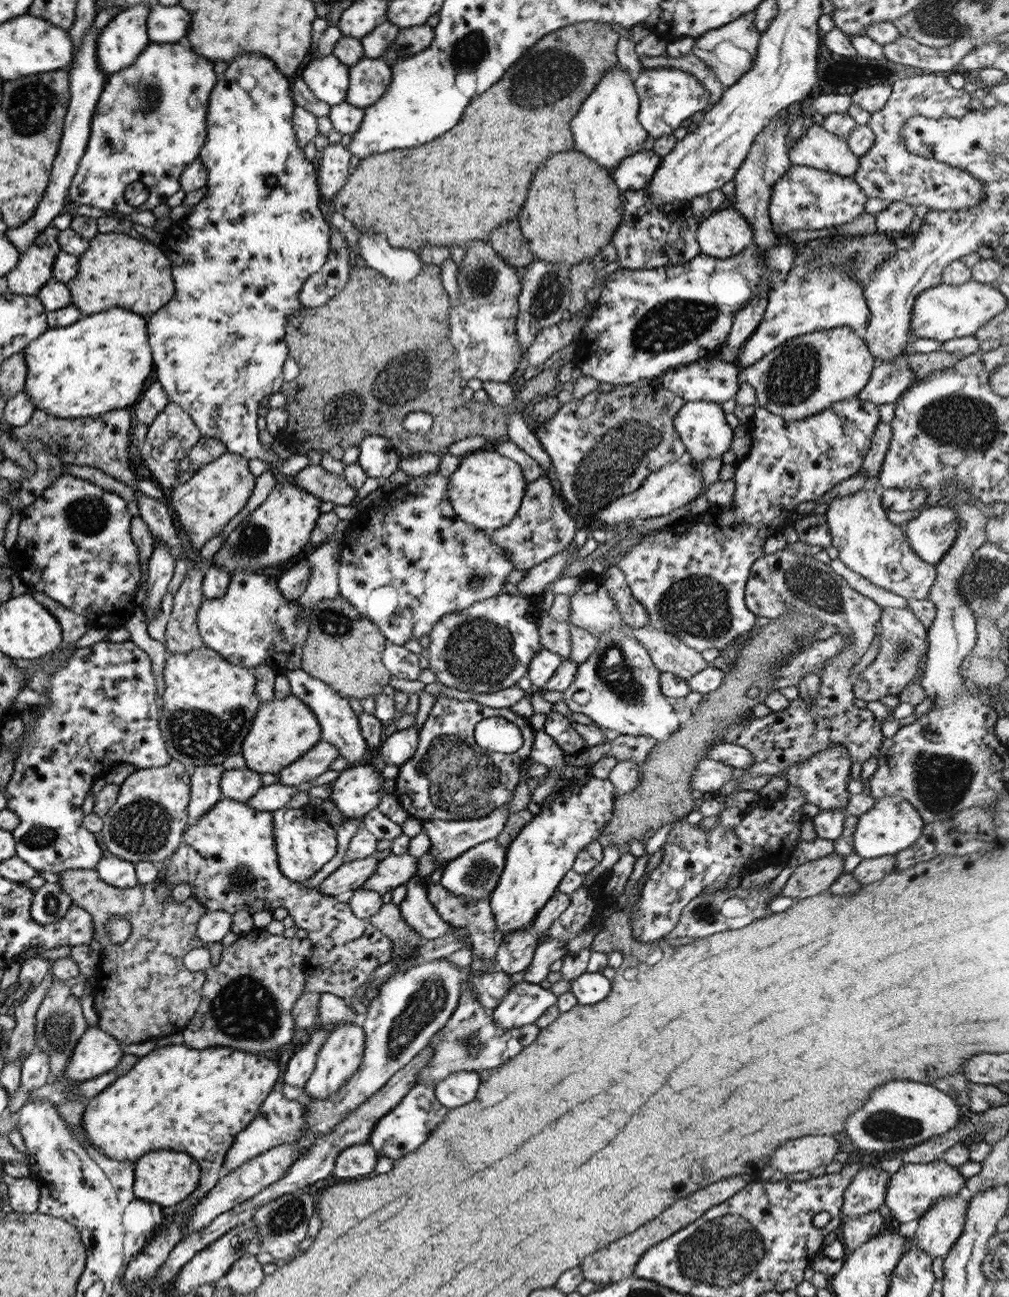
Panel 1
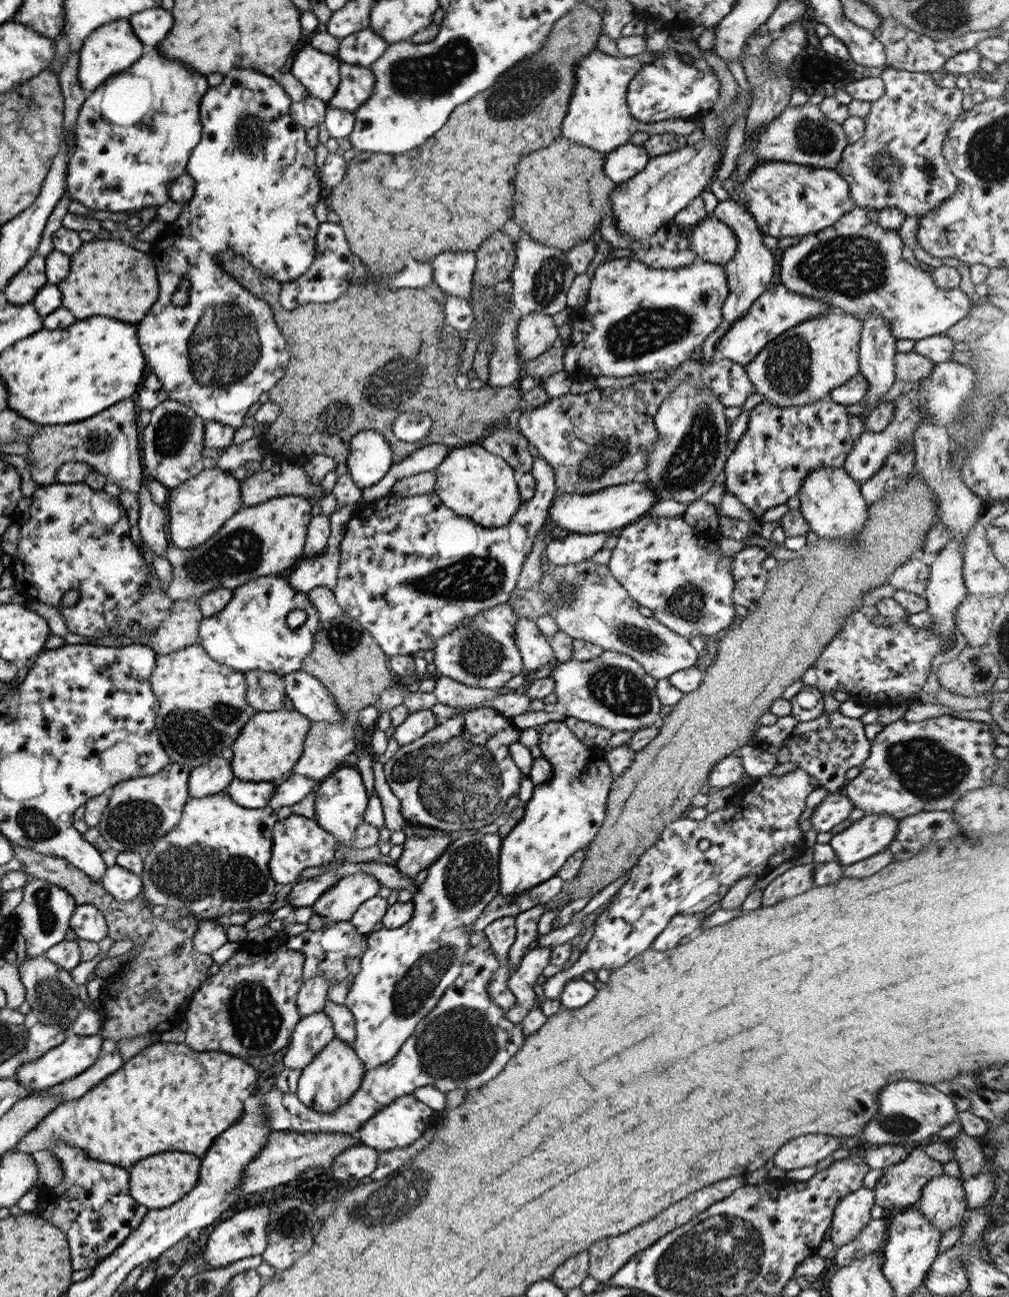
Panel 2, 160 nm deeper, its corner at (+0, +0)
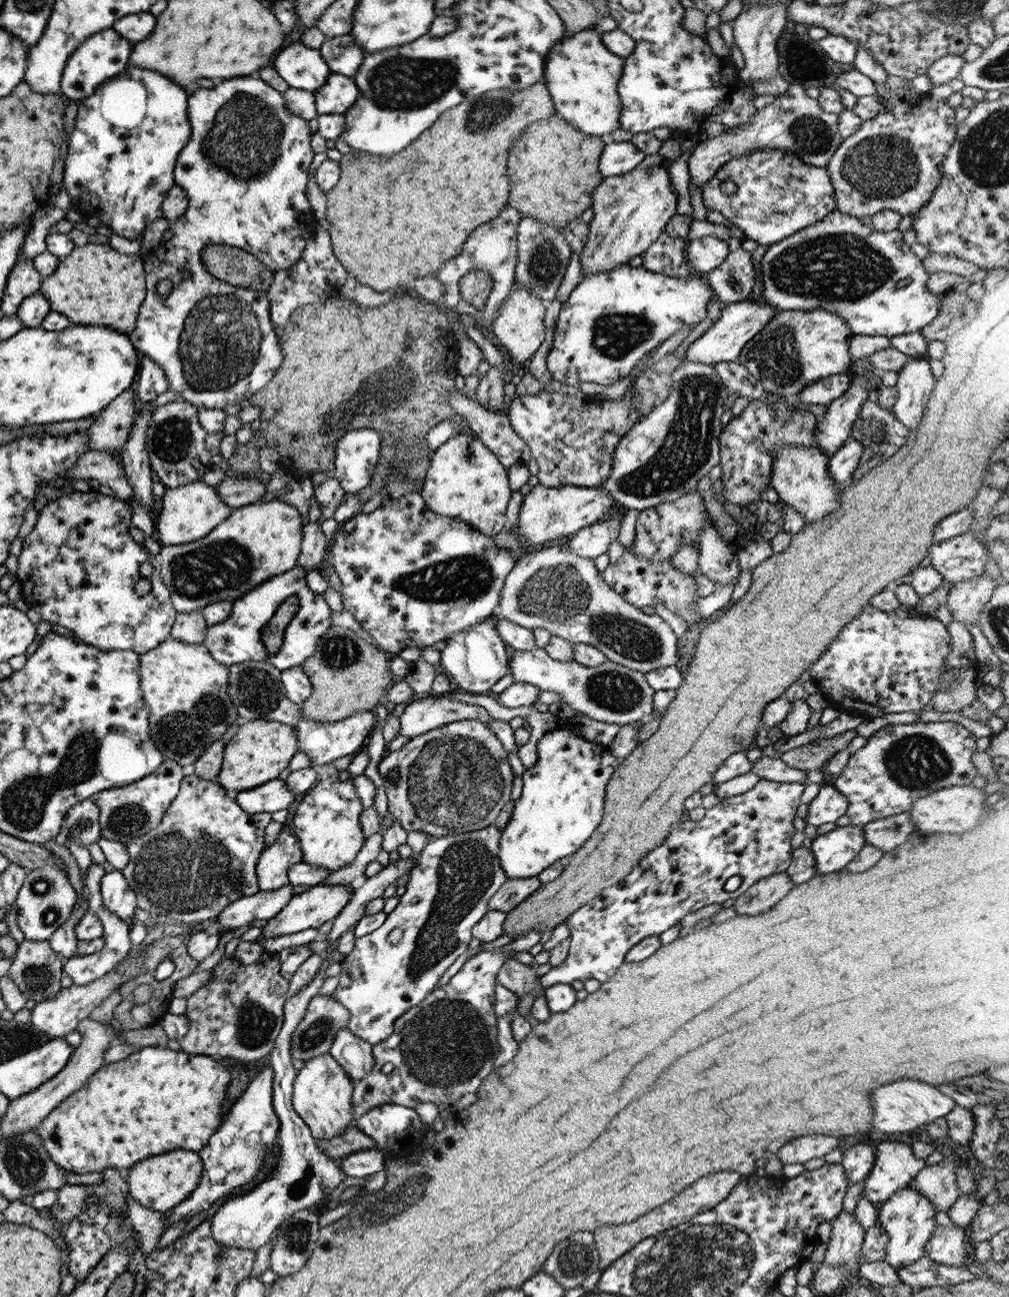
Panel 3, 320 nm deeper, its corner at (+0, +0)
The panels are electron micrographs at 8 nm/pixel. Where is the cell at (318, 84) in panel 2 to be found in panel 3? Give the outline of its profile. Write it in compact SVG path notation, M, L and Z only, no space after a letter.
M299 40L281 48L272 58L271 66L289 87L307 92L322 87L331 73L320 52L305 47Z

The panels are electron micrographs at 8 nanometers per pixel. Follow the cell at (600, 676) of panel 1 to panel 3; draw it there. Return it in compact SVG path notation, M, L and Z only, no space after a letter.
M508 648L509 652L509 674L513 683L521 682L532 684L540 689L540 691L553 692L560 696L559 702L567 705L576 715L581 715L599 722L606 722L614 725L624 725L633 723L636 720L648 718L653 708L654 690L649 686L641 672L625 668L625 666L606 661L600 666L587 668L576 664L573 660L567 662L555 661L545 655L541 649L519 651L517 649Z

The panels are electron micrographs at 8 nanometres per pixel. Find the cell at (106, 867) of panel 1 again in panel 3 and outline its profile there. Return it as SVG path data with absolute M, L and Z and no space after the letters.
M114 869L106 872L100 880L99 890L107 911L123 922L129 922L136 908L135 895L124 881L121 871Z

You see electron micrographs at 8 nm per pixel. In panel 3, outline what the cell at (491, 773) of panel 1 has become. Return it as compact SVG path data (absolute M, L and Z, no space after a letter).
M477 719L457 720L410 738L403 747L391 751L378 764L387 799L388 815L409 832L424 832L433 838L478 831L493 824L501 807L509 800L513 772L505 748L495 734Z

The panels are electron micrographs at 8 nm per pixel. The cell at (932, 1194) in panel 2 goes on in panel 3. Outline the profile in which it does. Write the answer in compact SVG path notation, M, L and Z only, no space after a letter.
M945 1153L941 1162L923 1165L911 1182L913 1190L921 1192L921 1196L929 1200L935 1212L947 1212L960 1196L955 1177L956 1165L955 1162L951 1162L950 1154Z

